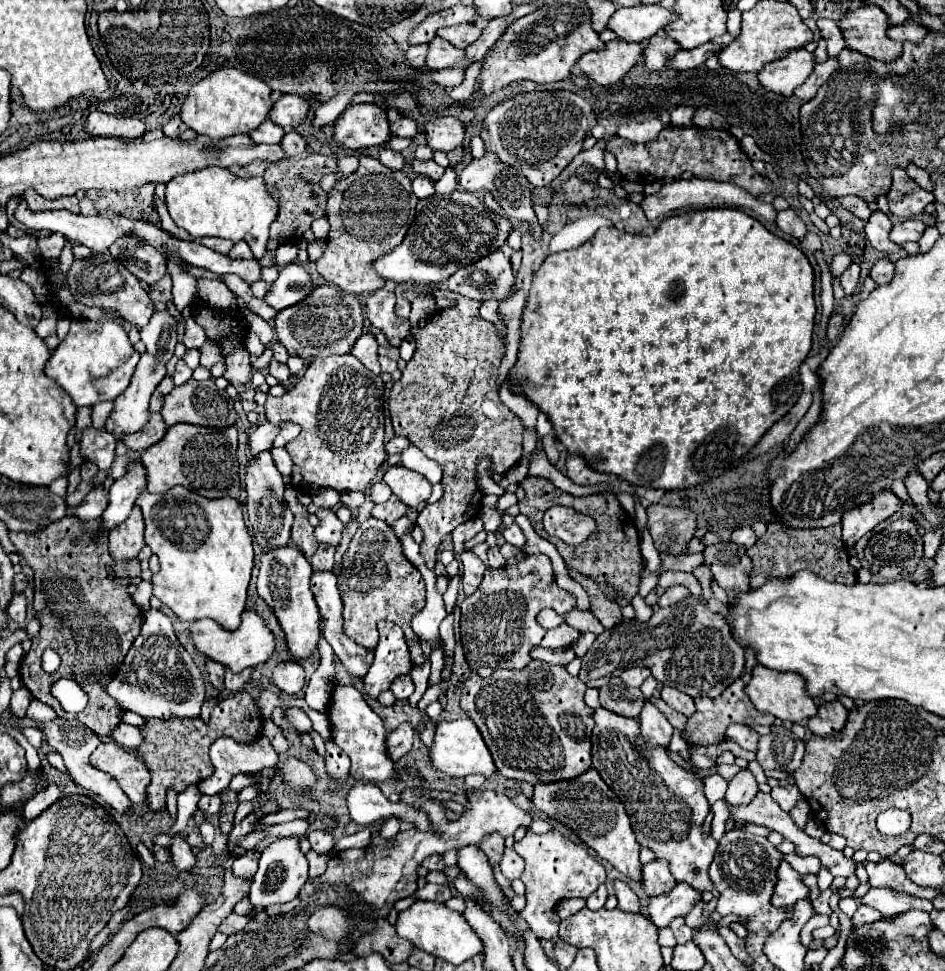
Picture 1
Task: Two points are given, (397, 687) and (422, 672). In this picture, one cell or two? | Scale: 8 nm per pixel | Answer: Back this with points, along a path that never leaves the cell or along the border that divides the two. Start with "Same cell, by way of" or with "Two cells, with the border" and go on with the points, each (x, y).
Two cells, with the border (407, 702), (409, 697), (415, 691), (415, 684), (409, 673)

